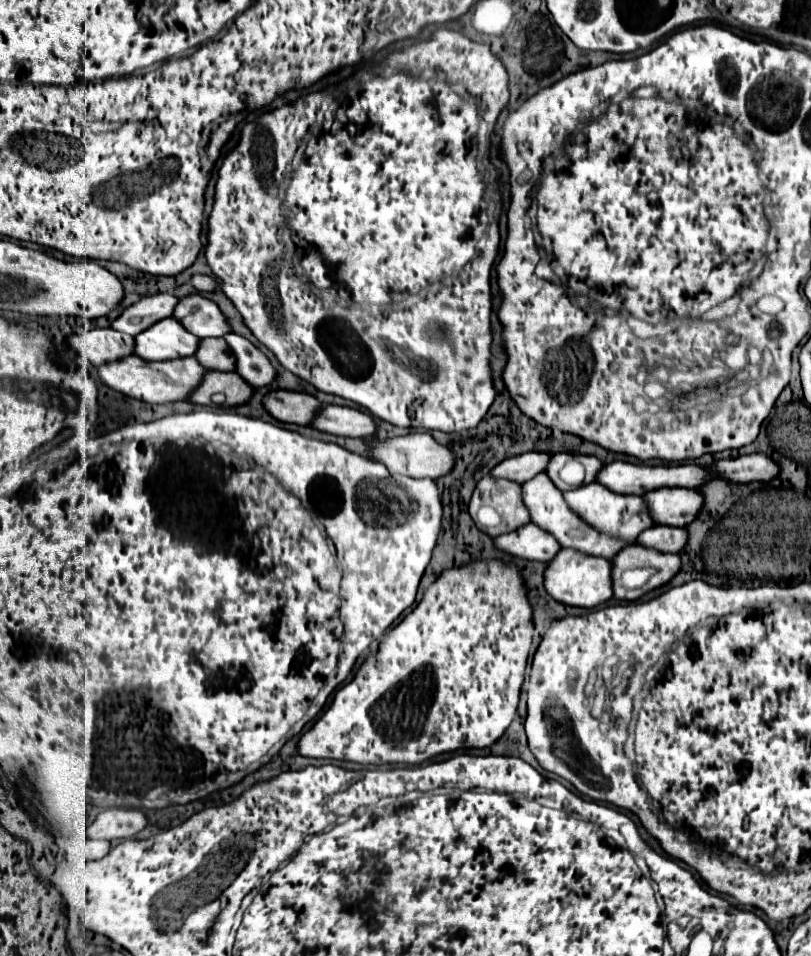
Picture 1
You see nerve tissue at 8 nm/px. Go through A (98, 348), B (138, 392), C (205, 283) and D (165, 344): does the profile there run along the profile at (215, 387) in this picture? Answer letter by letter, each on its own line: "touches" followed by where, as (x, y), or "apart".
A: apart
B: touches (196, 385)
C: apart
D: apart

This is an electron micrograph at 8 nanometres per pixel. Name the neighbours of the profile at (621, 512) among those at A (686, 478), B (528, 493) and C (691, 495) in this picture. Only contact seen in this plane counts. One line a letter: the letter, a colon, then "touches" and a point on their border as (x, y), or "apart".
A: touches (614, 491)
B: touches (587, 522)
C: touches (647, 510)

